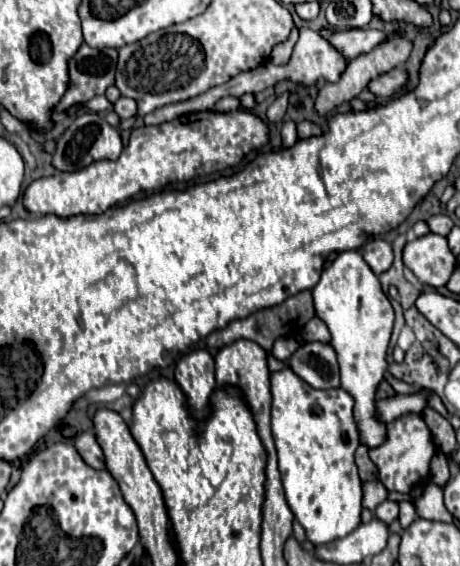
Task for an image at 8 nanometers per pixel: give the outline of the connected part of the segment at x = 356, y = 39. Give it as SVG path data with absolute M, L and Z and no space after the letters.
M321 30L321 36L327 38L339 52L343 52L345 58L355 58L359 54L367 54L377 44L389 40L389 34L385 34L381 30L345 30L345 32Z

